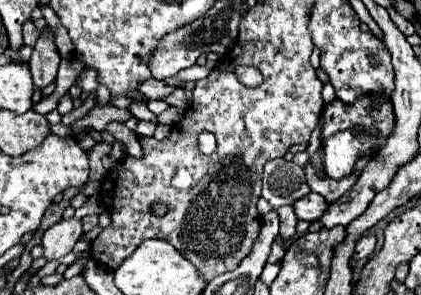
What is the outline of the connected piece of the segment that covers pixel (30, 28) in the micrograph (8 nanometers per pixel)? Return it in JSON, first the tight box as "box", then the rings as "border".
{"box":[23,21,39,47],"border":[[[25,21],[25,25],[23,25],[23,45],[33,47],[37,43],[37,39],[39,39],[39,31],[33,25],[33,21]]]}

